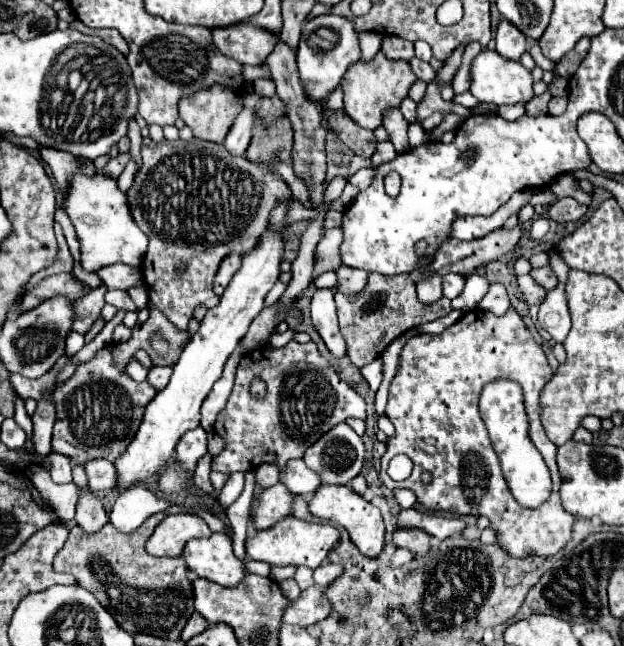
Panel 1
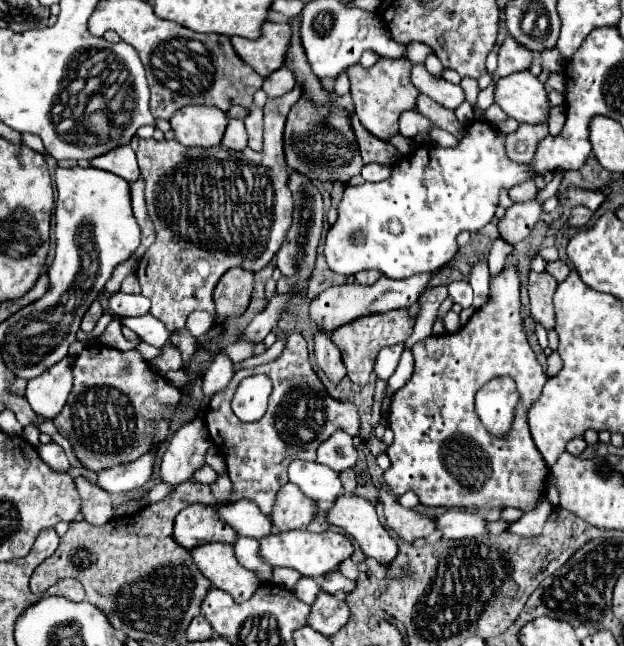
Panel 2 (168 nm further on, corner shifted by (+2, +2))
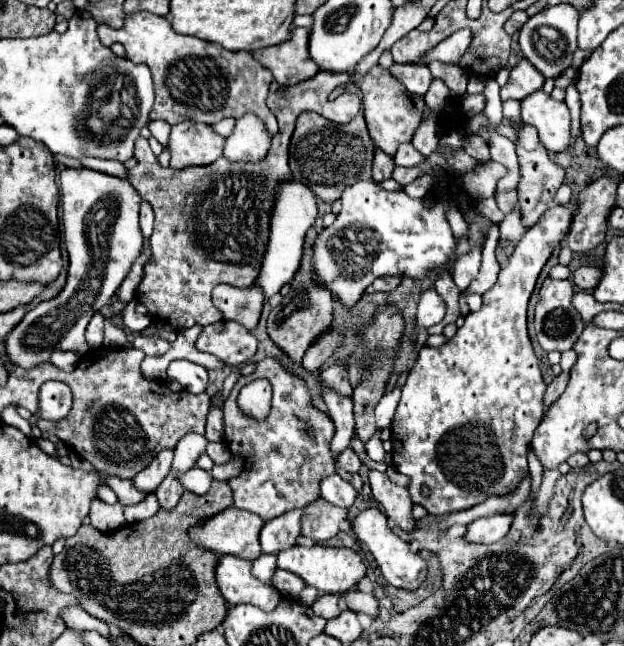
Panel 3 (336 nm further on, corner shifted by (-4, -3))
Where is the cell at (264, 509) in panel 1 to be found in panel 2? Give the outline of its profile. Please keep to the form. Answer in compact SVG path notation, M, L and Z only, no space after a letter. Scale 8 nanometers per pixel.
M287 482L281 486L281 492L277 492L277 500L273 504L273 512L269 514L269 518L273 520L273 526L283 532L307 526L315 512L315 502L309 500L295 484Z

